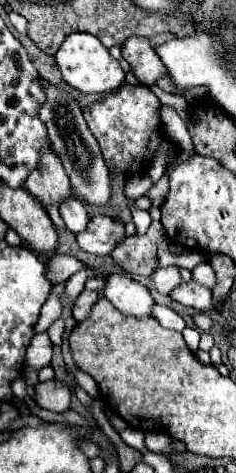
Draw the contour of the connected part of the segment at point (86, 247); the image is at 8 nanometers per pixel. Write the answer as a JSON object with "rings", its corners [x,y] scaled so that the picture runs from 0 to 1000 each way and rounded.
{"rings":[[[403,455],[360,484],[326,497],[326,514],[352,531],[403,539],[462,539],[530,505],[530,471],[453,455]]]}

